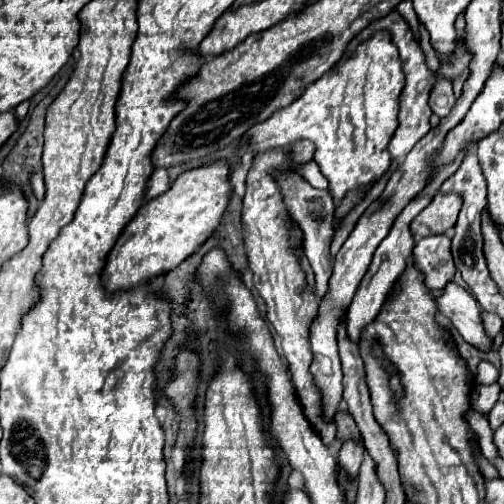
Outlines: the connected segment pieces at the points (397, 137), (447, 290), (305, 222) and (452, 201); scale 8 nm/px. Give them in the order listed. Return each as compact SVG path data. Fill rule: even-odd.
M392 11L392 13L386 15L384 19L372 23L368 29L364 29L364 31L348 45L348 51L354 51L356 43L362 43L362 39L368 39L368 37L370 37L374 31L378 31L378 29L388 29L388 31L392 33L392 41L394 41L394 45L400 49L400 57L402 57L402 61L404 61L406 87L404 87L404 91L402 91L402 95L400 95L400 115L398 115L400 125L398 125L394 137L390 139L390 145L388 145L390 155L392 155L394 159L402 159L404 155L408 155L408 151L412 151L412 147L414 147L414 145L428 133L428 129L430 129L428 119L430 119L432 111L428 109L428 93L430 93L430 89L432 89L432 83L434 83L432 77L434 77L434 75L432 75L430 69L426 67L424 53L422 53L420 45L414 41L412 31L408 29L408 23L400 17L398 11Z
M450 281L444 287L444 293L436 299L436 303L438 303L438 311L452 321L452 325L458 329L464 341L478 347L480 351L494 349L494 339L484 331L482 325L480 305L466 289Z
M284 173L284 179L278 179L280 187L284 191L284 201L288 205L288 211L292 219L296 219L298 227L304 233L304 255L308 257L308 263L316 277L316 293L320 299L324 299L328 291L328 281L332 275L332 261L330 261L330 243L334 235L334 203L332 195L328 191L320 191L310 187L298 173Z
M438 191L430 201L430 205L420 215L416 215L416 219L410 225L414 239L440 235L452 229L456 225L460 207L462 207L462 195Z

